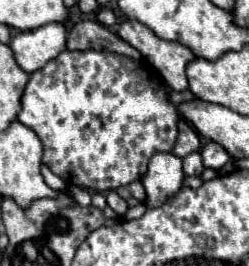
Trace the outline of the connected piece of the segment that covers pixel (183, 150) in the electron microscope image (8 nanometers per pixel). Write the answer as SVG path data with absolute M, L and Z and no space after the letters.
M179 120L179 138L173 148L173 154L179 158L185 158L191 152L197 152L201 148L199 134L189 126L187 120Z

